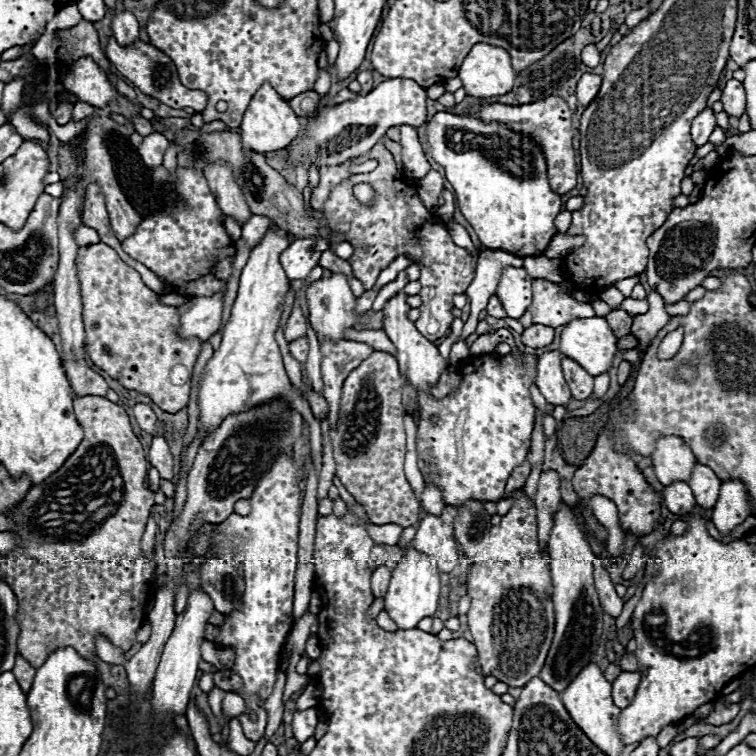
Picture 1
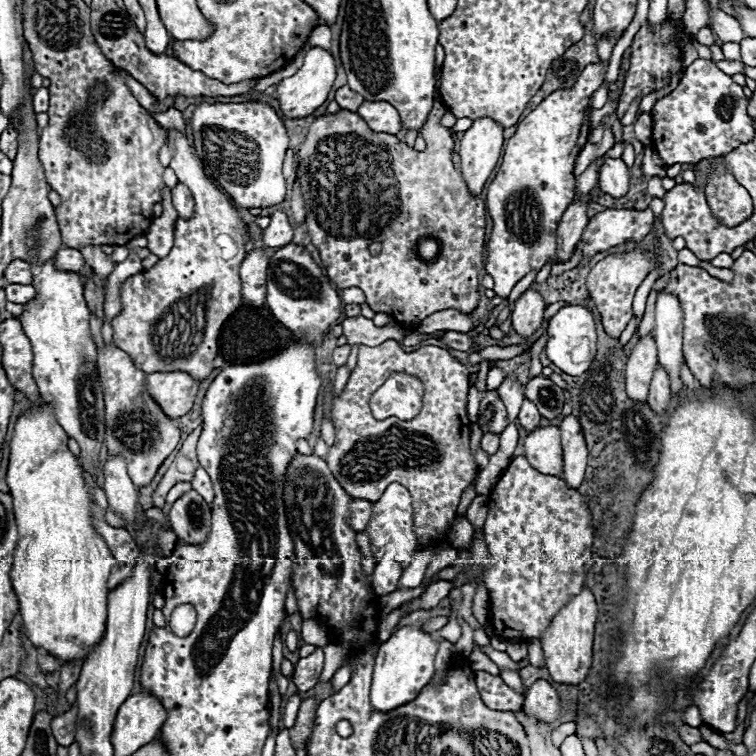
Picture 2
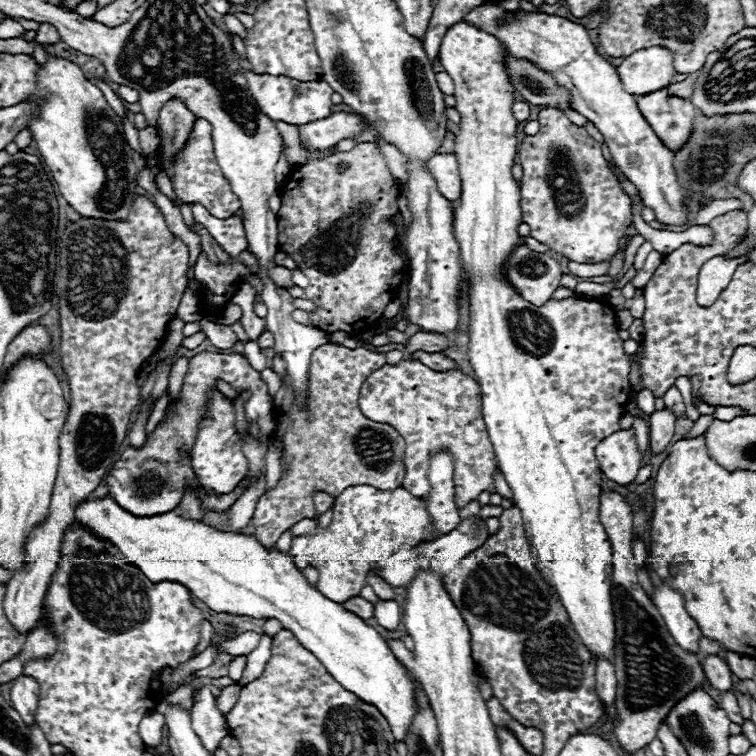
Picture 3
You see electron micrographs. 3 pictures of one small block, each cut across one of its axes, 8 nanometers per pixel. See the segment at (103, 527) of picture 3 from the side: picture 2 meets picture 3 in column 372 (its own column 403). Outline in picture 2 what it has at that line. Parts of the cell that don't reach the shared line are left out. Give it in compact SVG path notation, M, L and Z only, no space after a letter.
M418 626L400 628L390 640L380 644L374 662L374 676L370 688L370 704L376 712L390 712L412 702L420 690L434 676L434 656L438 650L438 638L422 632Z

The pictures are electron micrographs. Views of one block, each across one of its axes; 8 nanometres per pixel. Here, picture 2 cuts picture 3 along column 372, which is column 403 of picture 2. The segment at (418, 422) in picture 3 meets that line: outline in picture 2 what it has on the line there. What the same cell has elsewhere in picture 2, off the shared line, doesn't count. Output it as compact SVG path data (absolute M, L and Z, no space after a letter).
M392 372L388 380L372 394L370 408L376 420L396 416L414 420L422 410L424 384L420 378L406 372Z

